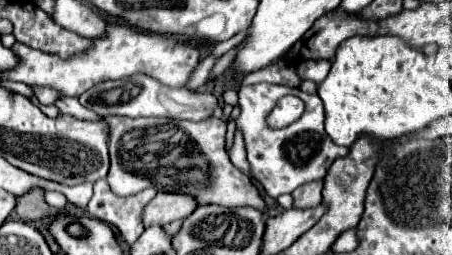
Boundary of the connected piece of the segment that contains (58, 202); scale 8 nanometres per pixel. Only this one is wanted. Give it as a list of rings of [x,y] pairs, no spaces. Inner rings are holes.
[[[43,190],[47,203],[55,208],[64,209],[68,204],[66,197],[57,191]]]

